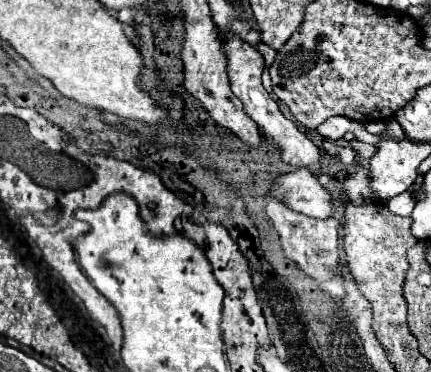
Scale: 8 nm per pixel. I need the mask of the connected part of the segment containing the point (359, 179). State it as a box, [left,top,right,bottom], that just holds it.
[342,166,380,204]

